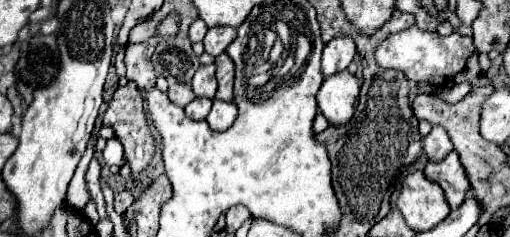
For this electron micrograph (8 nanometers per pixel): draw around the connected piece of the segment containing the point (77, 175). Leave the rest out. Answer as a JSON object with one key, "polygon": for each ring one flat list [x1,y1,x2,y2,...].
{"polygon":[[92,133,87,148,80,160,67,190,67,201,70,207,82,210,89,201,89,192,85,181,88,165,94,156,94,146,98,138]]}

